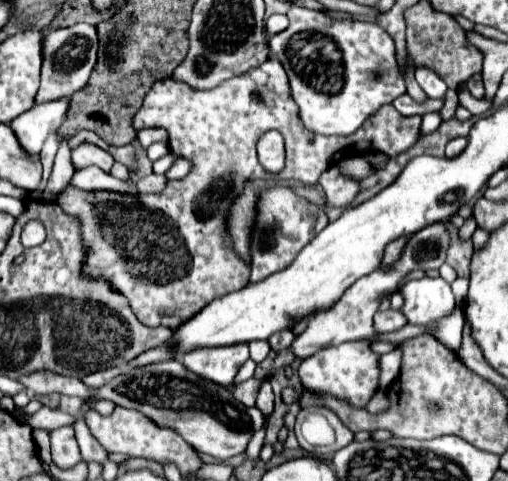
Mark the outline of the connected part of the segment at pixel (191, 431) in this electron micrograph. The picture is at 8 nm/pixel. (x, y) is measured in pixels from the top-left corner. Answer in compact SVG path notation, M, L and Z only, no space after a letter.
M179 360L131 368L125 374L103 384L101 388L89 388L79 378L61 376L49 370L25 374L19 378L19 382L37 396L65 394L77 396L85 402L111 400L115 406L133 408L145 414L149 420L153 420L159 428L171 428L185 442L195 446L195 450L209 454L217 460L227 460L245 452L253 432L257 432L263 426L263 416L255 406L243 406L239 400L235 400L229 388L201 378L199 374L187 370Z

